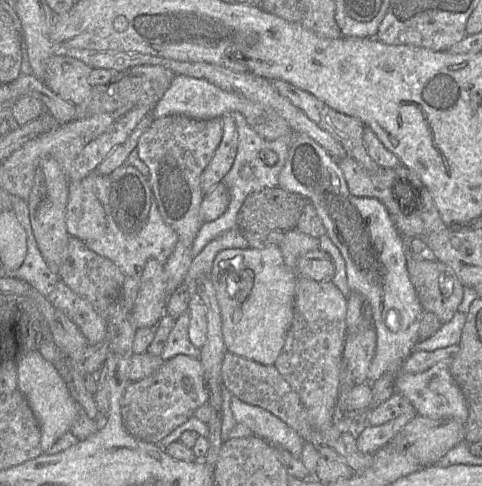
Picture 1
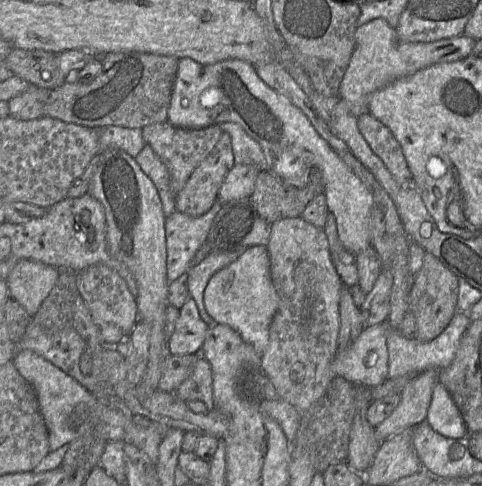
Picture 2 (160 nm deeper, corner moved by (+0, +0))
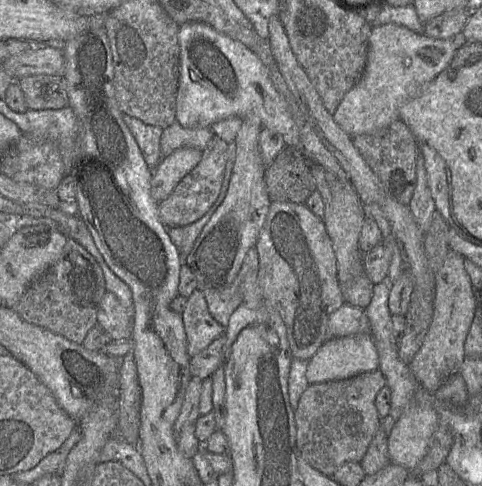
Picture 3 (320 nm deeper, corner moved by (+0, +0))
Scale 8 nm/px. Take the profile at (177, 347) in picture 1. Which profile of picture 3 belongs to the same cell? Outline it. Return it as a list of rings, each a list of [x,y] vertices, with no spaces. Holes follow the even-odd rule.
[[[199,289],[194,290],[188,298],[182,320],[190,357],[207,348],[225,331],[210,314],[205,297]]]

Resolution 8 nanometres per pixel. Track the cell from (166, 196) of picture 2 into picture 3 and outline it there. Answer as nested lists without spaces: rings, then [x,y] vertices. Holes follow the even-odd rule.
[[[175,121],[172,125],[163,129],[160,140],[162,158],[184,147],[204,151],[213,136],[214,132],[211,127],[186,128]]]

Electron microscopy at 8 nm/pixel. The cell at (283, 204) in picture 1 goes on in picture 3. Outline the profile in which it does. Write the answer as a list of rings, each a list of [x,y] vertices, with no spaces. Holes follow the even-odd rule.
[[[286,146],[265,172],[270,201],[305,204],[317,189],[311,161],[300,146]]]

